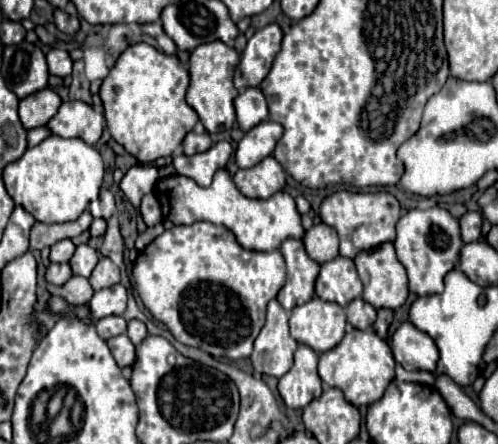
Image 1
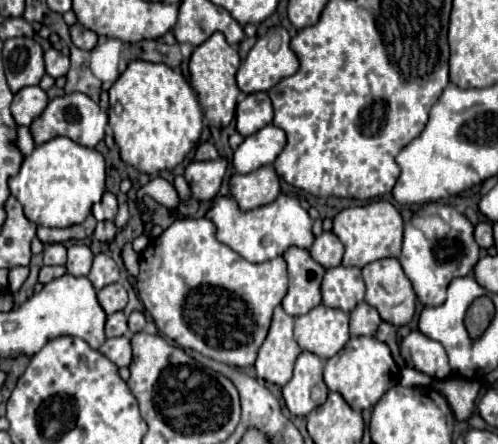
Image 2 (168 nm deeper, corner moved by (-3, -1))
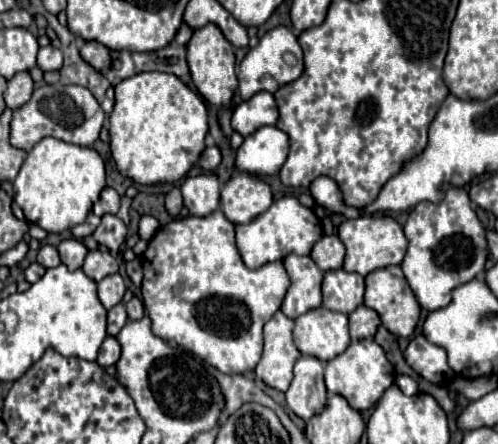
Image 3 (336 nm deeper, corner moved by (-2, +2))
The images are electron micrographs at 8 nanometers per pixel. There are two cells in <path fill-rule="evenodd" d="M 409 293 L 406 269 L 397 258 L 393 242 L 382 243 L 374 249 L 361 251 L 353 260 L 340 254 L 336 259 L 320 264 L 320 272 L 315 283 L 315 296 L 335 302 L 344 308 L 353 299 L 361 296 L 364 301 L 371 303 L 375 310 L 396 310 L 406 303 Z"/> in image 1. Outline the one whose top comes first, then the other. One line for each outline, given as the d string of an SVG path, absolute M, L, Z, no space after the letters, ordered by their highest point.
M393 242L382 243L379 247L361 251L353 258L356 271L362 281L363 291L360 295L364 301L371 303L375 310L388 308L396 310L407 301L409 295L406 269L397 258Z
M342 257L320 264L320 272L315 283L315 296L325 301L335 302L346 308L353 299L360 297L362 281L353 260Z

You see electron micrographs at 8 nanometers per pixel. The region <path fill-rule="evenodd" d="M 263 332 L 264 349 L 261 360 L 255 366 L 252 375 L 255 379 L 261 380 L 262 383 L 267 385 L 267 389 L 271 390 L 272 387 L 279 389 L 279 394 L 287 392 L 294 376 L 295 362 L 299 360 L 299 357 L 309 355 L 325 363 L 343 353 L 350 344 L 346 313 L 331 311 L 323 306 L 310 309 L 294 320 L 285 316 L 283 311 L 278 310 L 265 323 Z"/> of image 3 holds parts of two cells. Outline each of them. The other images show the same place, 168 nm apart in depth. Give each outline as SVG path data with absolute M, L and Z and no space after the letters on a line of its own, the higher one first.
M323 306L310 309L294 319L292 337L302 355L325 363L343 353L350 344L348 316Z
M278 310L265 323L264 349L261 360L253 370L253 377L267 385L267 389L279 389L280 393L287 392L294 376L294 365L302 353L297 349L292 331L294 320Z

